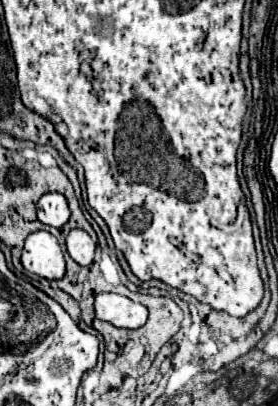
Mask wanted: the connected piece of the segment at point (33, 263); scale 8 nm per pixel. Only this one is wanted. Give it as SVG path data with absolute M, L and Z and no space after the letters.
M43 230L27 236L21 264L25 270L47 280L59 280L65 276L65 258L61 246L53 234Z

